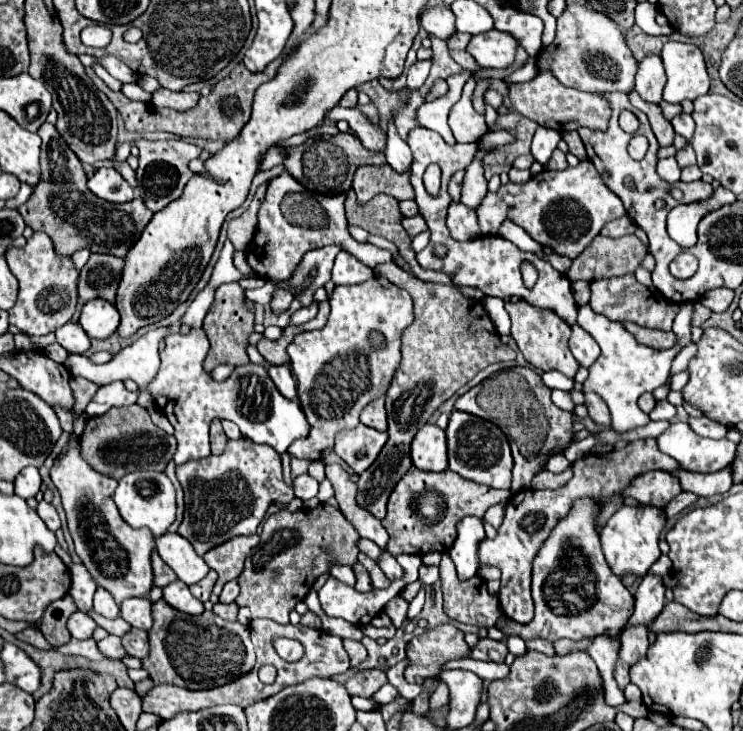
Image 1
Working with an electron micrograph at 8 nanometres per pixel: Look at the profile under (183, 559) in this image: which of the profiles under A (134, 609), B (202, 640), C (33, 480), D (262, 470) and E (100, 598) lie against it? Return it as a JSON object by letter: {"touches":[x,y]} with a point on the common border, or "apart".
{"A":"apart","B":"apart","C":"apart","D":{"touches":[190,543]},"E":"apart"}

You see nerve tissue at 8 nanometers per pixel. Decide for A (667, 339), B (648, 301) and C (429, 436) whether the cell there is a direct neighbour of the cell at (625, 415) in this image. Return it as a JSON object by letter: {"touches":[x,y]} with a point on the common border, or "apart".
{"A":{"touches":[642,342]},"B":{"touches":[603,315]},"C":"apart"}

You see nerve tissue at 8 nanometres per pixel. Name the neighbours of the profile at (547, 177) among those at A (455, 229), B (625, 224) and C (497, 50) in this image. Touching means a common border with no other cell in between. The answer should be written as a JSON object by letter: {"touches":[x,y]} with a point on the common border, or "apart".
{"A":{"touches":[477,222]},"B":{"touches":[611,220]},"C":"apart"}

